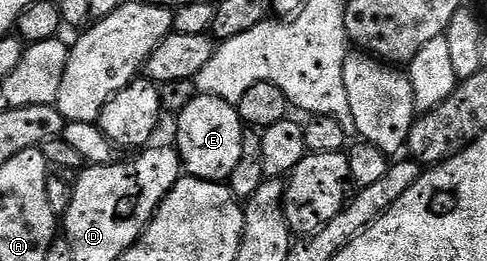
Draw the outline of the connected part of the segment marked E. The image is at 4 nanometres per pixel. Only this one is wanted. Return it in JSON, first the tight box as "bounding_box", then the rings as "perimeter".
{"bounding_box":[175,93,246,182],"perimeter":[[[198,93],[197,97],[191,100],[191,104],[187,104],[187,108],[183,108],[183,112],[176,115],[175,122],[177,122],[175,149],[181,156],[184,173],[188,177],[202,178],[208,182],[225,182],[231,176],[231,172],[235,172],[239,156],[243,156],[243,136],[246,127],[242,123],[236,105],[214,95]]]}

